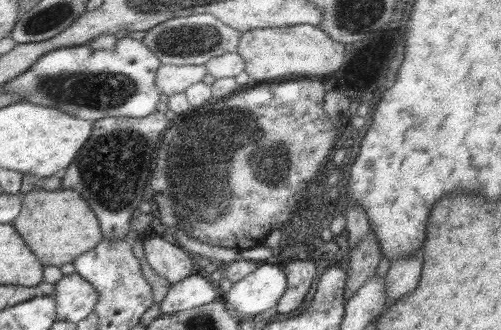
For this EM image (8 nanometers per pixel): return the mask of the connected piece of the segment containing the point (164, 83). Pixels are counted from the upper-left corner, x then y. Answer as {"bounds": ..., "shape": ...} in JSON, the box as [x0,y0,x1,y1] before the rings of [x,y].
{"bounds":[155,64,206,98],"shape":[[[160,64],[156,69],[155,85],[162,98],[183,93],[190,85],[199,83],[206,75],[202,65]]]}

